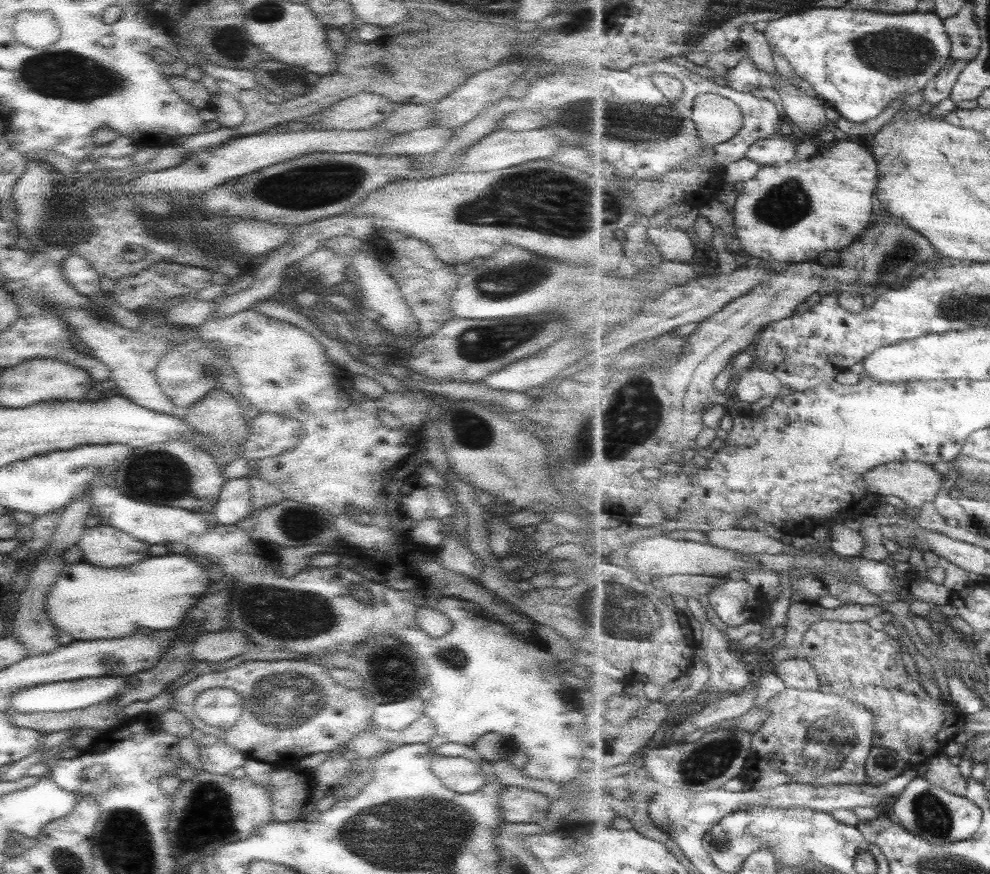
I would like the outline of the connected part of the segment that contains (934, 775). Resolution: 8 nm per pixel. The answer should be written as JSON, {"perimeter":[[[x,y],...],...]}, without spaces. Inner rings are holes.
{"perimeter":[[[940,754],[931,762],[929,770],[925,776],[932,784],[940,785],[957,795],[964,795],[968,788],[968,780],[960,772],[960,766],[952,764],[949,756]]]}

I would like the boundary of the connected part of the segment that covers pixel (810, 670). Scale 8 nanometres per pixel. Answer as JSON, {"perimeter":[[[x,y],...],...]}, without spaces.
{"perimeter":[[[803,658],[783,660],[775,664],[777,674],[784,680],[787,688],[820,691],[820,675],[814,665]]]}

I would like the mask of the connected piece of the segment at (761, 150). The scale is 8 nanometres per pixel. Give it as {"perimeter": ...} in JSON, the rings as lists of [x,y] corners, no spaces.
{"perimeter":[[[774,136],[759,140],[748,151],[747,158],[761,164],[776,166],[794,161],[798,146],[788,136]]]}

